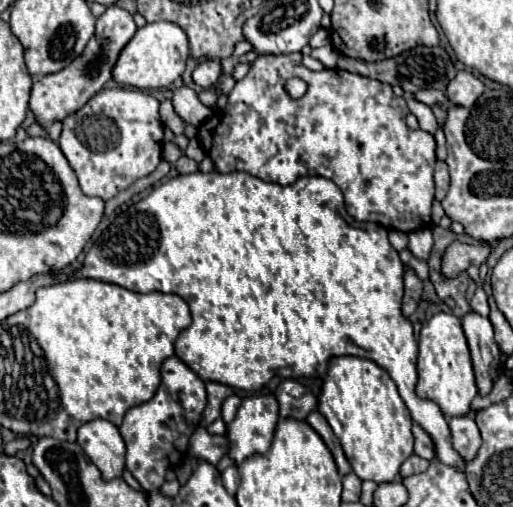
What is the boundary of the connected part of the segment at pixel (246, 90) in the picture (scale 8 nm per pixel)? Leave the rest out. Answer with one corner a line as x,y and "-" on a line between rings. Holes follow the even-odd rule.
263,54
249,66
249,72
227,94
227,106
209,116
197,130
205,154
213,160
217,172
247,172
289,186
301,176
323,176
333,180
345,196
349,216
359,222
375,222
387,230
413,232
429,226
431,204
435,196
433,166
435,166
435,138
423,130
409,130
405,116
409,114
407,102
395,96
393,86
351,74
339,68
325,68
313,72
301,64
303,54
-
289,78
301,78
307,82
307,92
293,100
285,90

